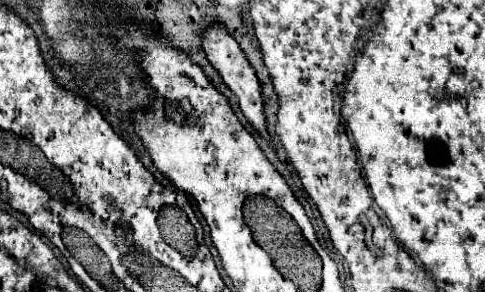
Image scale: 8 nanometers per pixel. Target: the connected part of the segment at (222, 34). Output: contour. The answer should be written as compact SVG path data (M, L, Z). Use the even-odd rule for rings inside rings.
M215 25L211 29L205 31L203 35L203 49L207 53L207 59L211 61L211 65L219 71L223 83L237 95L239 99L239 107L243 111L243 115L247 117L247 121L259 131L259 135L271 143L271 135L267 131L267 119L265 119L265 109L263 109L263 97L261 97L261 83L255 75L255 69L251 67L251 63L247 61L245 53L241 51L241 47L237 45L237 41L225 31L223 25Z

